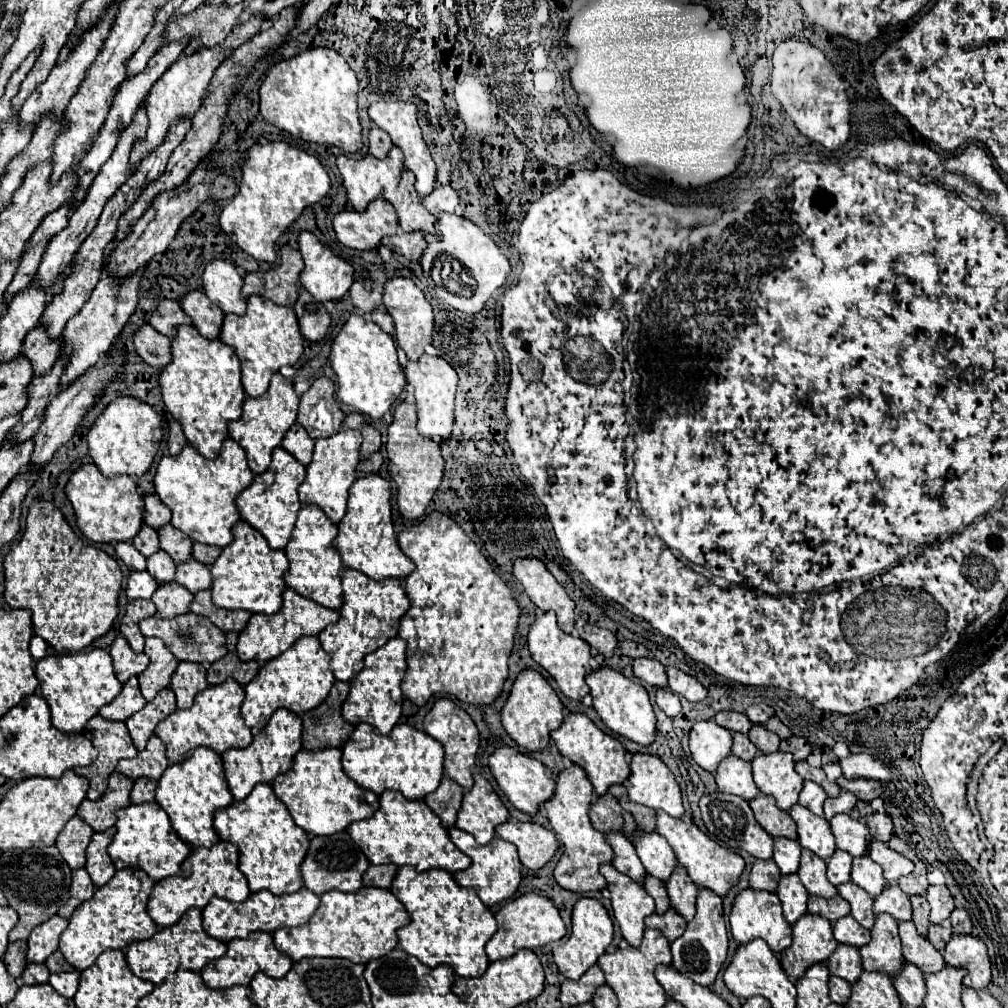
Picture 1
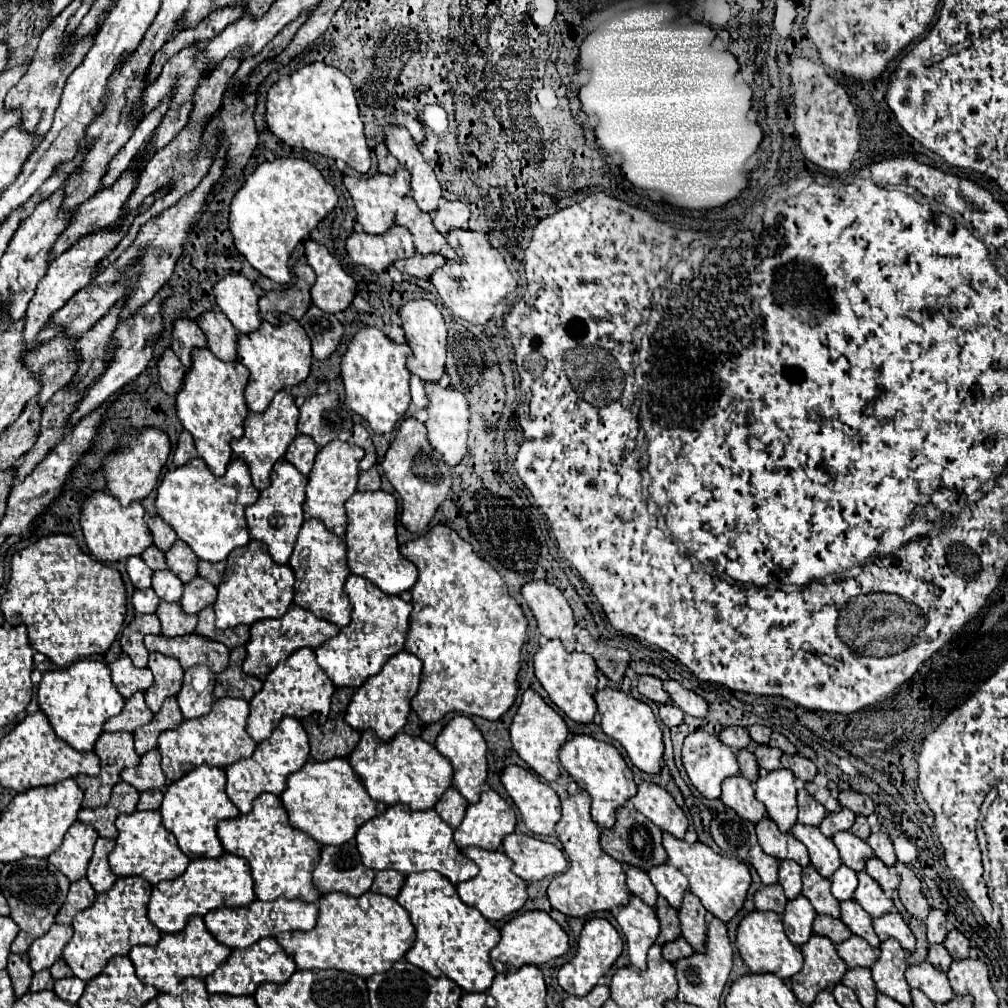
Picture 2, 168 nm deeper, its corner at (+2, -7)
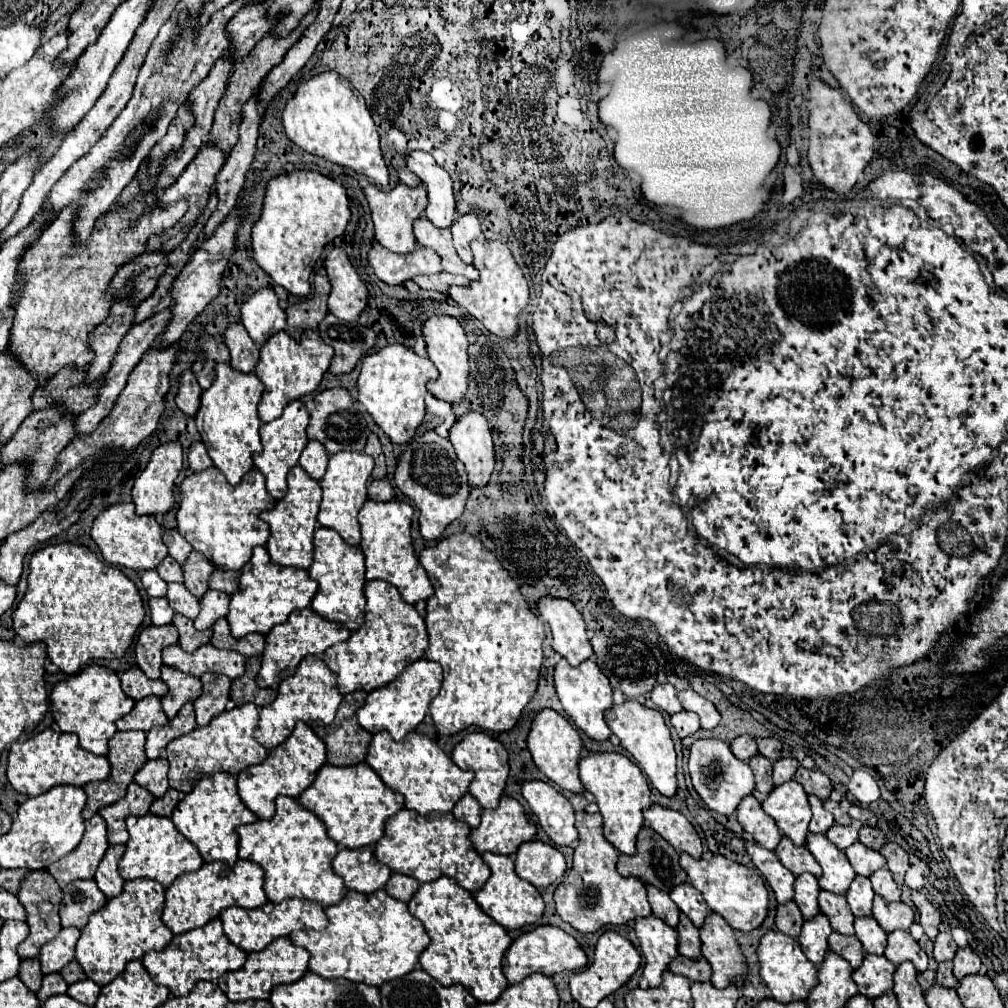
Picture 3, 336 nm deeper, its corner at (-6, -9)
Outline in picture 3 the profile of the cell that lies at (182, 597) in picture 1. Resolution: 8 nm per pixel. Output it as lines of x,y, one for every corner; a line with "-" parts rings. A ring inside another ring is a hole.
174,614
172,624
178,628
178,634
180,634
178,644
180,644
186,652
196,650
198,646
210,642
212,630
210,630
210,628
208,628
208,630
196,630
196,628
192,626
192,620
190,620
190,618
184,618
182,614

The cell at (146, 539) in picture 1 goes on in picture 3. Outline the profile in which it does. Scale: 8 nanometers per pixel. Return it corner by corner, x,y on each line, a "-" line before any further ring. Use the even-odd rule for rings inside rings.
166,556
162,562
160,562
160,566
156,568
156,572
162,576
162,580
166,580
166,582
182,582
182,566
174,560
174,558
170,558
170,556

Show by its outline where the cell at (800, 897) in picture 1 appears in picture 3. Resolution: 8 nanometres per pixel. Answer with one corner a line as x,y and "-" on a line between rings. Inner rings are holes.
818,912
814,918
810,918
802,924
798,942
800,942
806,958
810,962
814,962
816,966
820,966
820,962
824,960
824,954
828,950
830,932
832,932
832,926
822,912

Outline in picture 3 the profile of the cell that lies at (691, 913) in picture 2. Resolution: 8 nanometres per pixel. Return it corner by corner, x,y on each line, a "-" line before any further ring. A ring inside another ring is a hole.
710,912
706,916
700,926
700,940
702,956
712,964
712,984
716,988
726,988
732,980
740,984
742,974
746,972
744,956
740,954
734,930
720,914

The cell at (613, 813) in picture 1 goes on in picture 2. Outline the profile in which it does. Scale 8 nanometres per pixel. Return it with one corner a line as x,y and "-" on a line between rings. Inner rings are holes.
620,808
616,826
612,830
604,830
602,832
600,846
614,860
618,860
622,864
632,864
632,866
636,866
636,868
640,868
644,872
648,868
656,868
656,864
666,864
668,862
666,850
662,846
662,830
656,828
656,824
652,824
646,816
642,816
636,810

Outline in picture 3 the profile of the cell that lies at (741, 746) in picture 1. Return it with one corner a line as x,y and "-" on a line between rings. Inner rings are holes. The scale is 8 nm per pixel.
756,754
750,758
750,768
754,772
754,778
756,778
756,790
762,792
762,794
770,794
772,788
774,788
774,782
772,782
772,762
762,756
762,754

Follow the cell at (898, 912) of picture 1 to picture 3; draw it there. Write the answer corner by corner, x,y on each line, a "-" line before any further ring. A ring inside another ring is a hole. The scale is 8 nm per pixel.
894,930
892,934
888,934
888,946
886,946
884,956
896,966
900,962
910,960
918,972
924,972
928,968
926,952
918,946
918,942
906,930

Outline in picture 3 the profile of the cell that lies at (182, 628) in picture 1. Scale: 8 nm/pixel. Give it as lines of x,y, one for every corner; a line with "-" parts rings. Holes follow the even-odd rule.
178,644
166,646
162,650
162,660
190,676
202,676
206,672
224,674
230,680
244,674
244,656
232,650
218,650
210,644
200,646
194,652
184,652

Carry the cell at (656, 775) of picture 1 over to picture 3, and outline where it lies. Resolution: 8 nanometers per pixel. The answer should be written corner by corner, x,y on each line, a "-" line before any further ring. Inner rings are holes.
652,804
650,808
644,810
644,818
678,852
688,852
694,858
702,856
700,836
682,812
672,810
672,808
664,808
660,804

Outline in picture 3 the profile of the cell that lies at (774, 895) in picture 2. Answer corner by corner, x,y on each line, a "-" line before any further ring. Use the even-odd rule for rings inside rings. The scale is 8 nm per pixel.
786,902
786,904
778,904
776,906
776,928
792,938
798,938
800,934
800,926
802,926
804,918
796,906
796,902

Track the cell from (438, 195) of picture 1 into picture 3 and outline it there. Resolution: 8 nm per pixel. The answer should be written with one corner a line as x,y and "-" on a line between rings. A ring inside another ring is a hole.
458,214
458,216
456,216
456,220
452,222
450,230
452,230
454,248
456,248
458,256
460,256
466,264
472,264
470,242
482,236
480,222
478,222
476,214

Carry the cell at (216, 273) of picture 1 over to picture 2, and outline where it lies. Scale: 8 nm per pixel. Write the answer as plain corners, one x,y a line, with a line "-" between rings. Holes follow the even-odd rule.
230,274
224,280
220,280
214,288
214,296
218,308
228,316
228,320
240,334
254,332
260,326
260,294
254,288
254,284
242,274

